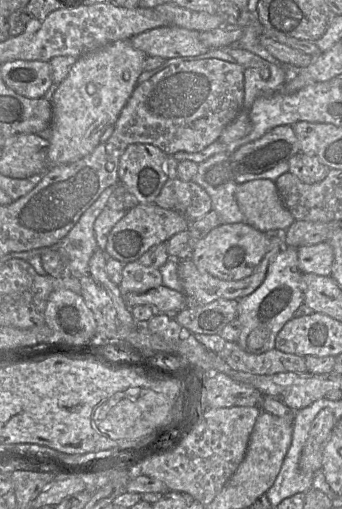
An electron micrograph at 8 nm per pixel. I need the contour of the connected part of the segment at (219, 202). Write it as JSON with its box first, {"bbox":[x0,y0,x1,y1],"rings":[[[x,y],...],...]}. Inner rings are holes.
{"bbox":[192,152,245,224],"rings":[[[221,152],[199,163],[198,172],[192,181],[208,193],[211,198],[212,210],[218,214],[221,224],[235,224],[245,222],[245,217],[235,198],[239,184],[235,180],[229,180],[222,185],[212,186],[205,179],[206,172],[212,166],[225,161],[227,157],[226,152]]]}

